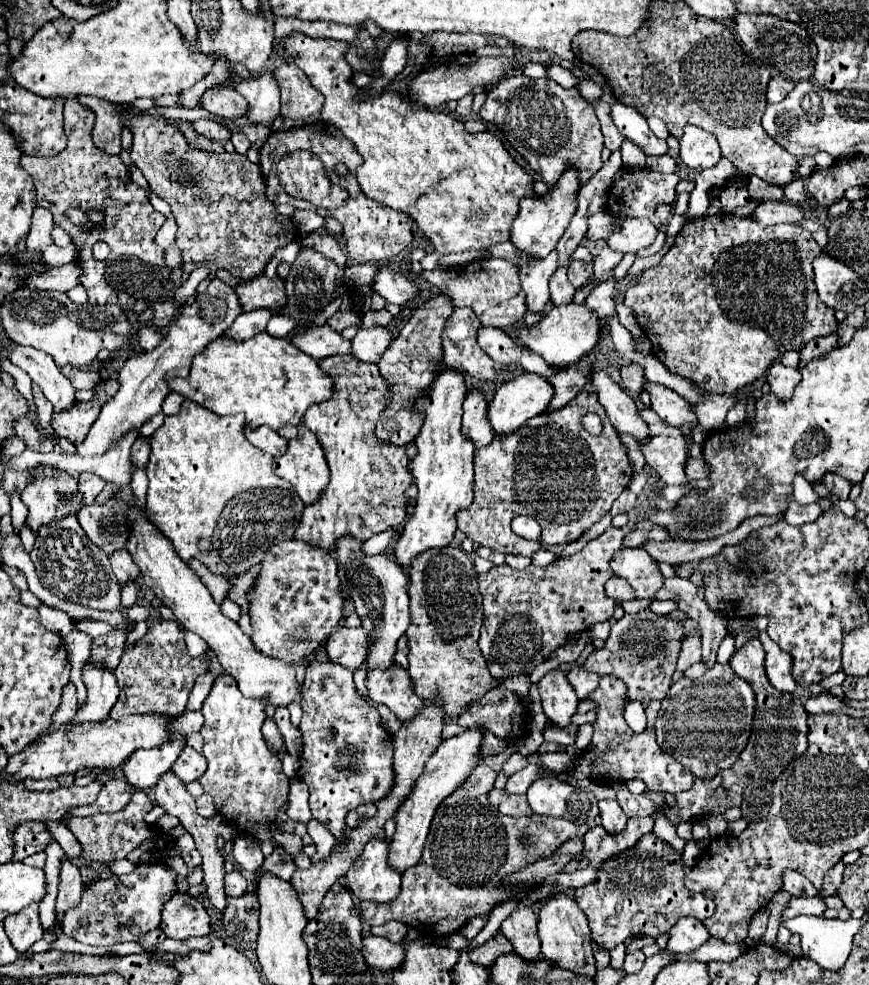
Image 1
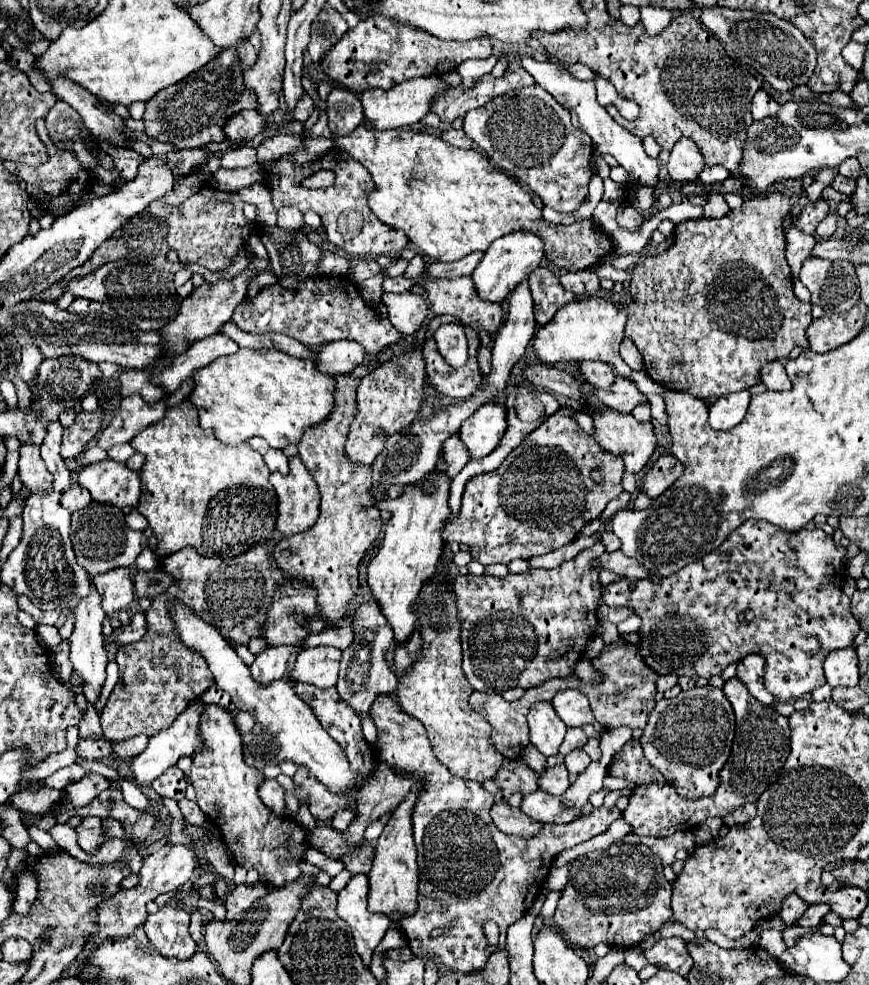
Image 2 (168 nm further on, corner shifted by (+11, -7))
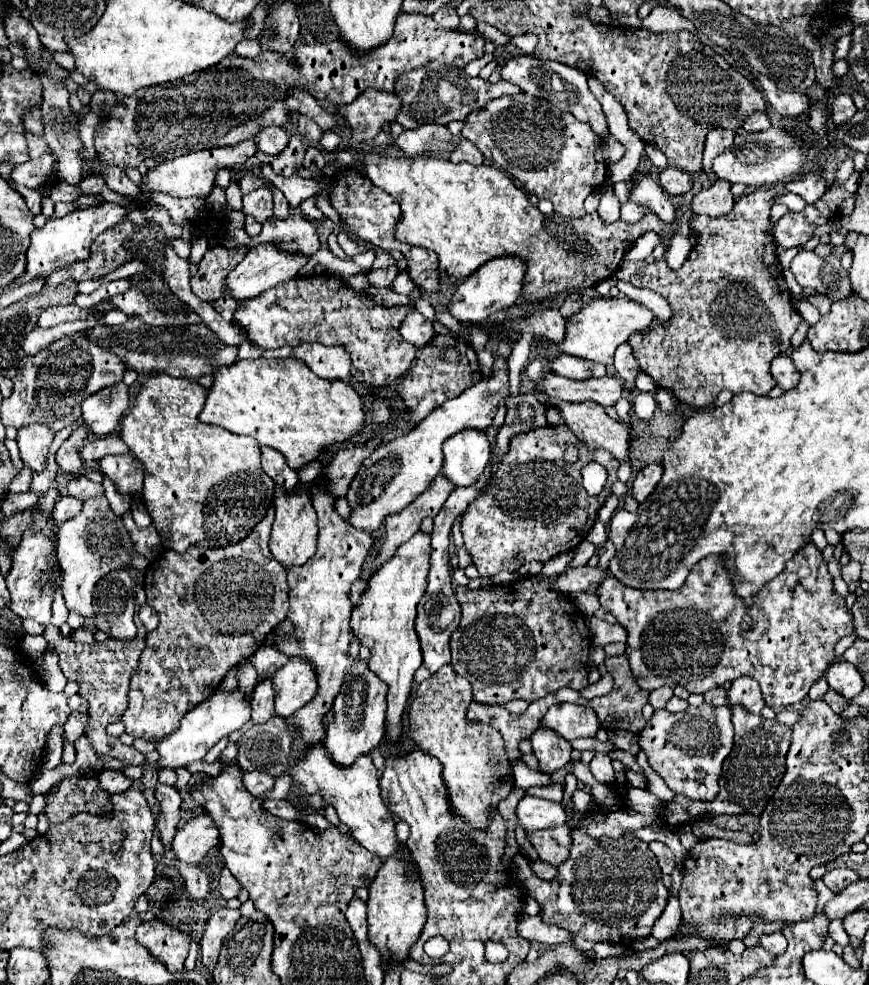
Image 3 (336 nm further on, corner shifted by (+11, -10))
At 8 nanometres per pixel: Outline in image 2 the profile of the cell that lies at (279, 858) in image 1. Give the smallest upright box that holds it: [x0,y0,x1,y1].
[224,883,268,921]

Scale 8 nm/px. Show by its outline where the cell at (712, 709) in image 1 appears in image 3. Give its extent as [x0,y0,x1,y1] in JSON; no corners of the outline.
[638,706,734,800]

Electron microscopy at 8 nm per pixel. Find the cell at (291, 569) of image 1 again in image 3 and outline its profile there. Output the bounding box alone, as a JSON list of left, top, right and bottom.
[252,678,274,724]

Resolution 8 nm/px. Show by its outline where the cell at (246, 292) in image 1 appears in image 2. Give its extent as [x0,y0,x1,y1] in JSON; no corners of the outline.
[232,275,402,355]

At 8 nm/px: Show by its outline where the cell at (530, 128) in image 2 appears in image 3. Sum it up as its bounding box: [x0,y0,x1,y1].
[462,92,608,218]

